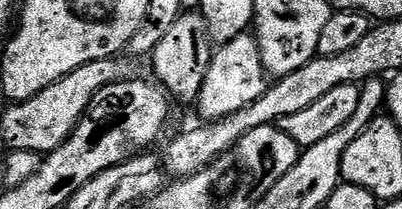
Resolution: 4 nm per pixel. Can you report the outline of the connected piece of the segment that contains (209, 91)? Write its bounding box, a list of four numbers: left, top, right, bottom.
[195,33,267,122]

